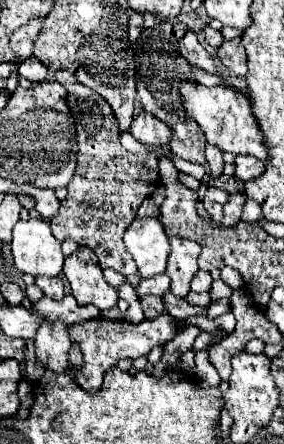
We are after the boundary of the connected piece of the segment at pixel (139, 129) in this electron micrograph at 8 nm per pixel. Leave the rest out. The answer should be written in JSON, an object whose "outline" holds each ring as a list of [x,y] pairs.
{"outline":[[[139,112],[135,118],[133,118],[133,124],[131,124],[131,134],[135,140],[139,140],[141,144],[147,144],[147,146],[159,146],[165,156],[171,154],[171,148],[169,148],[169,138],[171,138],[171,130],[165,122],[161,122],[157,116],[149,114],[149,112]]]}

